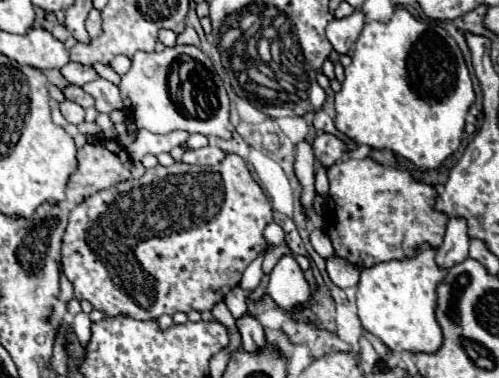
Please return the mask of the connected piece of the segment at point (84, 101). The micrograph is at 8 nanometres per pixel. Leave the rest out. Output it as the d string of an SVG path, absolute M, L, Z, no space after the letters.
M70 84L70 86L66 86L66 88L62 88L62 92L64 92L64 96L68 98L68 100L72 100L72 102L76 102L76 104L80 104L82 108L90 108L90 106L94 106L94 102L92 102L92 96L88 96L80 86L74 86L74 84Z

